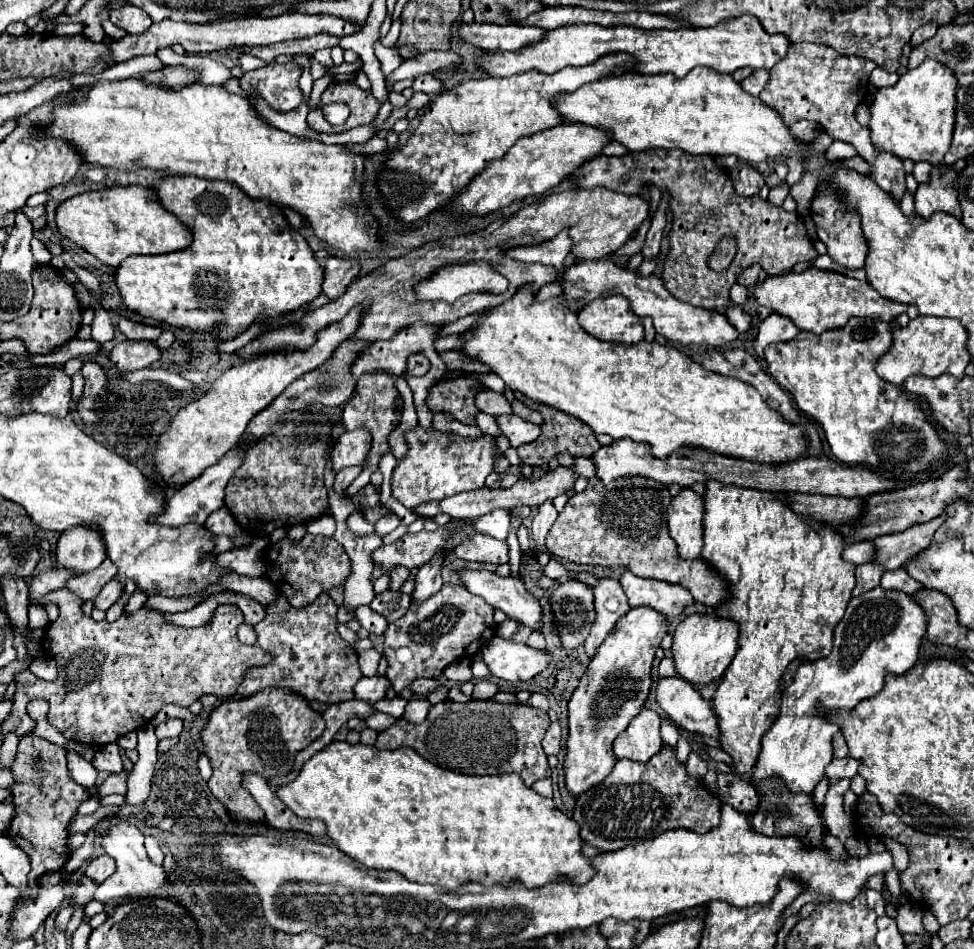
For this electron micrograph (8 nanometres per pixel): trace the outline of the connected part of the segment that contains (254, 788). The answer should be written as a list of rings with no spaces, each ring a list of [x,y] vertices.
[[[247,773],[243,777],[243,785],[249,789],[257,805],[265,811],[267,825],[281,831],[301,831],[311,833],[315,837],[325,837],[327,827],[319,819],[303,819],[295,815],[277,795],[267,787],[267,781],[255,773]]]

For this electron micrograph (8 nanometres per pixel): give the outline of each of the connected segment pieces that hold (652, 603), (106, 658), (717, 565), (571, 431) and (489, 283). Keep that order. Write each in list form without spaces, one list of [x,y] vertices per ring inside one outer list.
[[[625,571],[619,579],[629,597],[631,607],[653,607],[655,611],[663,613],[665,617],[677,617],[683,613],[687,605],[693,605],[695,599],[683,587],[657,581],[657,579],[643,579]]]
[[[59,589],[49,593],[43,603],[59,605],[59,624],[50,624],[45,630],[45,653],[57,663],[57,679],[43,681],[31,671],[21,671],[15,675],[15,697],[11,713],[1,723],[1,733],[15,733],[17,737],[29,735],[35,729],[35,721],[27,715],[25,707],[31,699],[45,699],[49,703],[47,721],[69,741],[79,741],[89,747],[115,743],[129,731],[137,731],[147,725],[155,713],[165,705],[189,707],[203,695],[215,695],[221,701],[235,697],[239,683],[243,683],[243,673],[255,665],[267,665],[271,661],[269,653],[263,653],[257,645],[243,645],[237,639],[237,627],[243,623],[243,613],[235,605],[219,605],[207,625],[189,629],[181,625],[167,623],[163,613],[157,609],[141,607],[135,613],[121,615],[117,621],[93,621],[81,611],[83,601],[75,597],[69,589]]]
[[[707,481],[703,527],[705,545],[701,549],[701,559],[709,565],[709,569],[719,573],[731,585],[729,601],[721,603],[715,613],[721,619],[729,619],[739,625],[735,659],[727,667],[711,703],[719,721],[719,745],[733,757],[733,773],[741,779],[747,779],[759,793],[759,809],[747,815],[751,827],[767,835],[783,833],[807,837],[807,841],[819,841],[819,845],[823,845],[825,823],[813,801],[813,795],[791,793],[789,789],[783,789],[783,781],[779,779],[755,781],[751,777],[751,769],[755,767],[755,757],[759,757],[763,733],[773,725],[775,717],[779,717],[785,669],[795,659],[817,661],[831,653],[833,629],[843,619],[851,599],[851,591],[855,587],[855,565],[841,559],[841,551],[845,545],[843,537],[839,537],[833,527],[793,513],[789,505],[781,501],[781,493],[765,493],[757,489],[743,489],[737,485]]]
[[[519,393],[515,397],[519,401],[523,401],[527,407],[539,411],[543,415],[543,419],[545,419],[545,423],[541,425],[541,437],[537,441],[533,441],[529,445],[521,445],[517,449],[523,463],[539,467],[539,465],[547,463],[551,457],[563,453],[563,451],[567,451],[573,457],[591,457],[601,447],[597,443],[597,439],[595,439],[595,433],[591,433],[591,429],[587,429],[587,425],[583,425],[583,421],[579,421],[579,419],[567,415],[567,413],[559,413],[559,409],[547,409],[547,405],[535,405],[535,401],[531,401],[529,397],[523,397],[523,393]]]
[[[477,261],[467,265],[453,265],[439,269],[433,277],[421,281],[415,287],[417,299],[435,301],[445,299],[453,303],[457,297],[473,291],[489,291],[503,293],[507,287],[507,279],[491,269],[491,265]]]

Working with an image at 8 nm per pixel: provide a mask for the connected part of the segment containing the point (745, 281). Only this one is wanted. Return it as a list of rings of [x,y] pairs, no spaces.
[[[745,269],[738,276],[737,283],[739,283],[740,285],[744,285],[748,288],[752,288],[757,283],[760,272],[761,270]]]

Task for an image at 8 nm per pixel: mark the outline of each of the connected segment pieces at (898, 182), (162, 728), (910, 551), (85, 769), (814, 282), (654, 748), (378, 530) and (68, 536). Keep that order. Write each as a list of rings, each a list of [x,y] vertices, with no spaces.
[[[795,43],[789,47],[787,57],[771,69],[771,79],[761,91],[759,99],[767,107],[775,109],[787,127],[791,127],[795,121],[807,119],[819,123],[835,141],[851,143],[857,149],[857,155],[871,165],[869,177],[875,179],[875,183],[899,203],[905,193],[903,163],[891,153],[877,151],[869,139],[869,129],[855,121],[855,107],[861,103],[861,93],[867,91],[869,75],[875,67],[877,65],[873,61],[839,55],[827,45]]]
[[[167,719],[155,727],[155,735],[159,739],[177,737],[177,735],[181,735],[181,731],[183,731],[183,719]]]
[[[943,515],[931,519],[929,523],[911,525],[909,529],[905,529],[901,533],[877,537],[873,541],[873,545],[877,549],[873,563],[883,565],[883,569],[899,569],[909,557],[917,555],[921,549],[925,549],[931,543],[933,533],[941,525],[943,525]]]
[[[67,751],[67,769],[69,769],[71,779],[73,779],[77,785],[87,787],[87,789],[93,789],[97,771],[91,767],[89,761],[85,761],[83,757],[79,757],[79,755],[73,753],[73,751]]]
[[[805,269],[801,273],[789,271],[777,277],[767,277],[753,289],[753,297],[759,305],[771,309],[773,313],[791,319],[797,329],[811,331],[815,335],[827,329],[843,327],[851,317],[869,317],[879,321],[893,321],[897,315],[905,313],[907,307],[895,301],[881,297],[867,281],[857,281],[835,271],[823,269]]]
[[[641,709],[639,715],[629,723],[629,727],[613,741],[615,757],[641,763],[649,761],[663,747],[659,727],[659,715],[651,709]]]
[[[394,513],[385,515],[375,524],[375,533],[384,536],[394,531],[400,524],[400,519]]]
[[[79,525],[61,533],[57,541],[57,565],[61,567],[87,573],[97,569],[105,557],[103,541],[99,541],[99,533],[95,533],[95,529],[83,529],[83,525]]]

